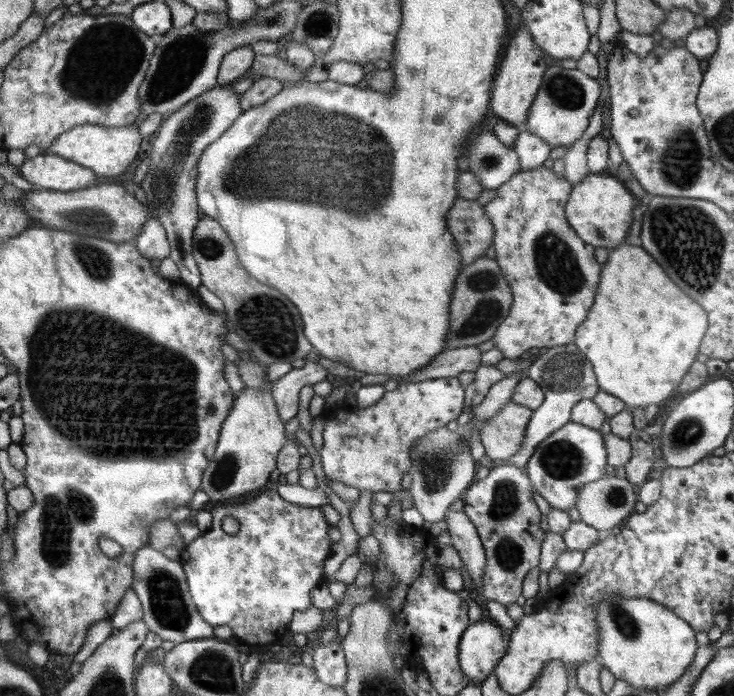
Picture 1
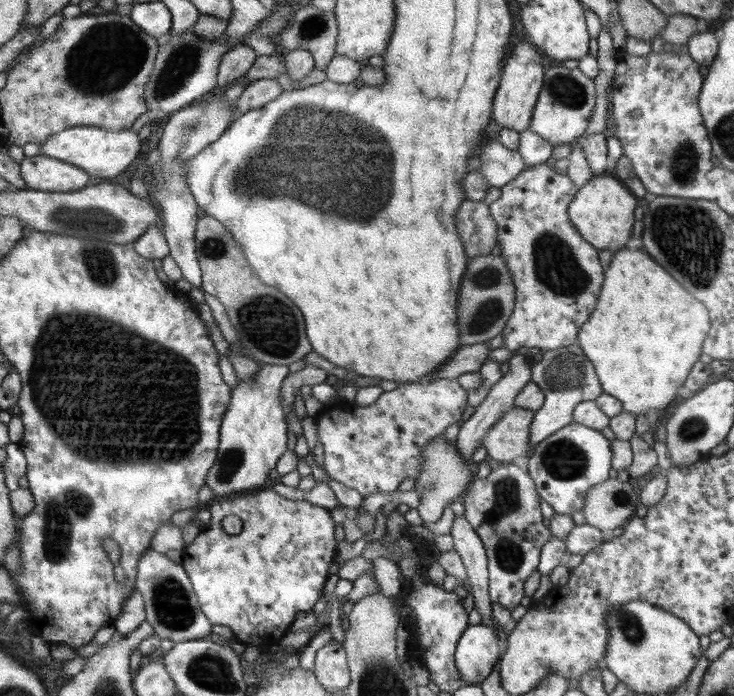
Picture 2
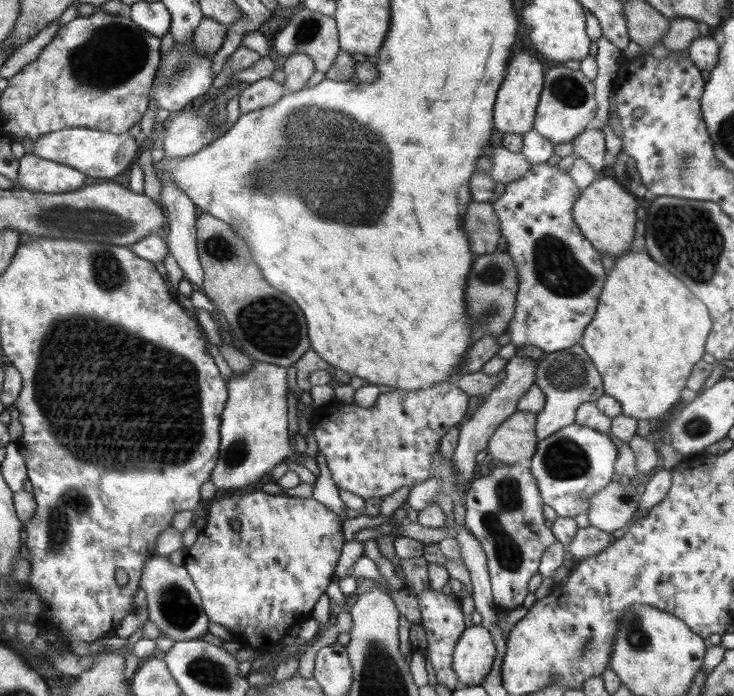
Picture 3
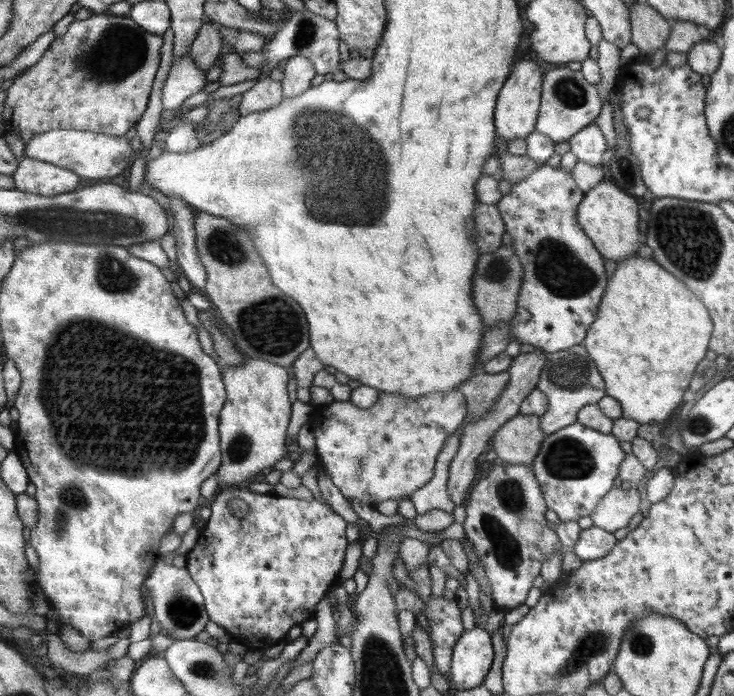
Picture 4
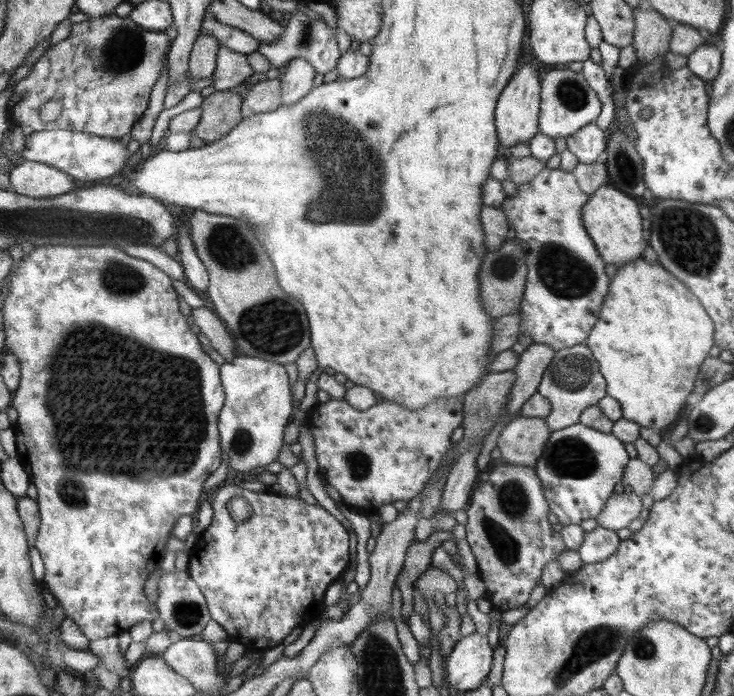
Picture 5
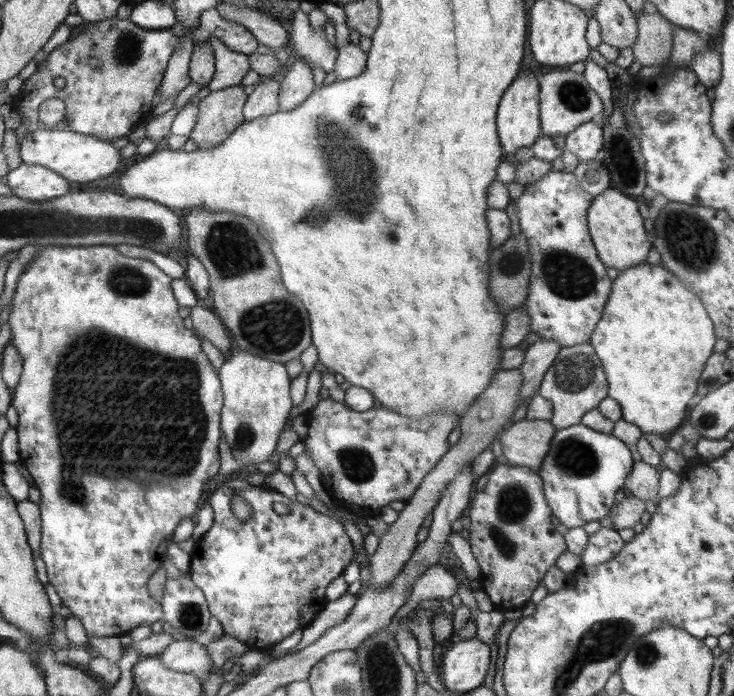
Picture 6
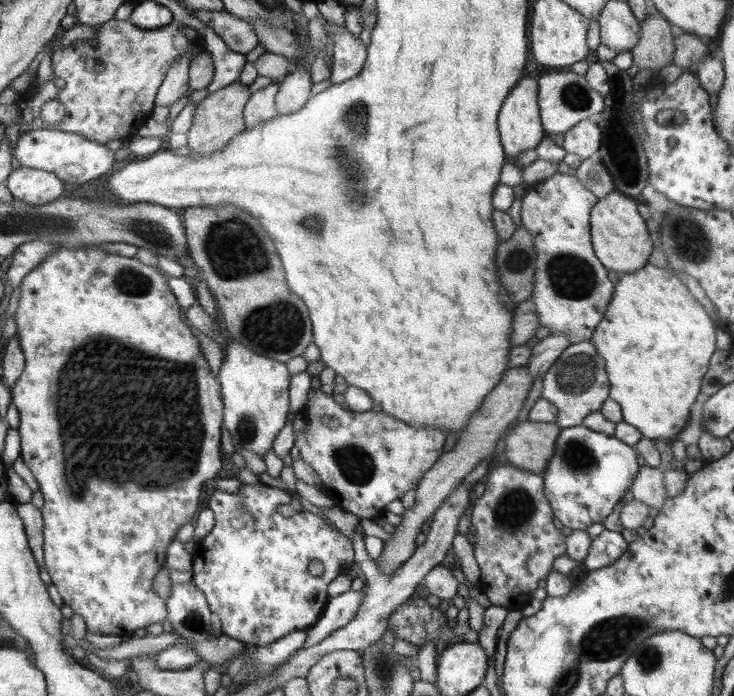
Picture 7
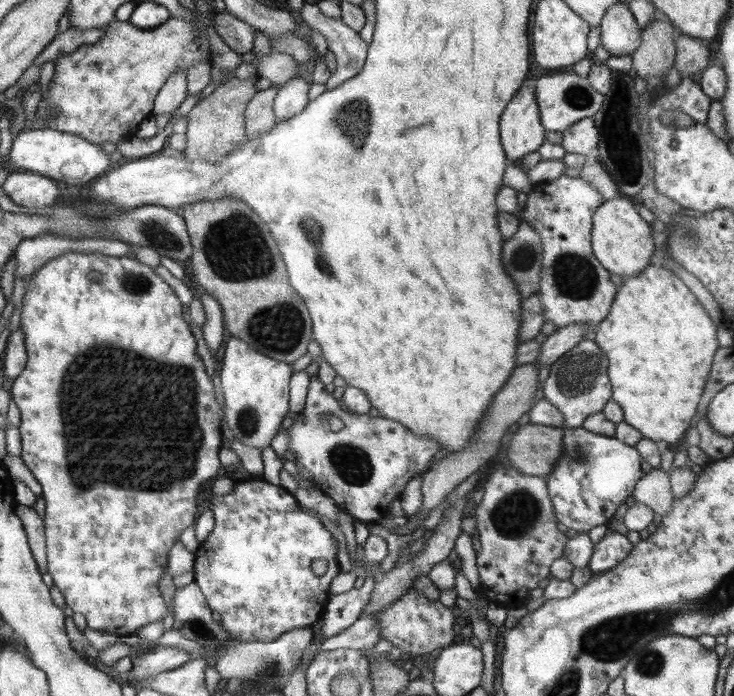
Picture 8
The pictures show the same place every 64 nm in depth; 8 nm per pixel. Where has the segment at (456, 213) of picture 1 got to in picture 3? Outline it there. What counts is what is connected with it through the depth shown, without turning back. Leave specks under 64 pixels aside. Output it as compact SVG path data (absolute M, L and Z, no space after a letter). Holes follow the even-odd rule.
M470 201L466 205L462 228L468 236L470 253L486 255L497 251L500 232L500 220L494 214L494 208L490 202Z

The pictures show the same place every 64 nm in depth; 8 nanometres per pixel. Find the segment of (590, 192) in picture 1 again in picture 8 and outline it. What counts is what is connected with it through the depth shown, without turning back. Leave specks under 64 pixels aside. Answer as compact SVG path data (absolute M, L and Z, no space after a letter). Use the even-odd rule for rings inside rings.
M623 195L602 201L592 215L591 248L594 256L611 274L623 278L636 276L650 264L650 258L655 251L651 226L644 220L634 204Z

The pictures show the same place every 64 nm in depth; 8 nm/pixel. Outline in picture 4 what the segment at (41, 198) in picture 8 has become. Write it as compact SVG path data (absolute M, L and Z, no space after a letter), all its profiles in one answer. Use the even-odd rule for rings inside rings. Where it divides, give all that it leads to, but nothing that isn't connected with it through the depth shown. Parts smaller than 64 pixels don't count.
M26 156L20 159L12 178L16 189L42 196L72 192L82 182L80 175L70 169Z

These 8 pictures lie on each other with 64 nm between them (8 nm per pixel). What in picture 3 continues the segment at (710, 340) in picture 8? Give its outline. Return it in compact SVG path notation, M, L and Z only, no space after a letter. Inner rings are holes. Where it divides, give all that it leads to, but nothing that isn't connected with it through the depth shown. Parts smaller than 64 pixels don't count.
M628 251L624 255L615 258L614 267L610 274L607 274L606 280L600 298L598 299L598 306L592 321L586 325L584 333L582 333L582 339L579 344L587 352L590 360L594 363L596 370L599 372L602 382L604 384L604 392L614 397L621 406L621 414L638 419L648 419L652 422L659 422L668 410L676 408L680 403L680 395L682 388L686 386L686 380L690 376L690 372L694 368L694 365L702 359L704 354L704 342L706 342L706 336L708 332L712 330L712 320L709 315L707 306L704 306L678 278L674 278L666 268L662 268L660 264L656 264L652 257L647 252L631 252Z

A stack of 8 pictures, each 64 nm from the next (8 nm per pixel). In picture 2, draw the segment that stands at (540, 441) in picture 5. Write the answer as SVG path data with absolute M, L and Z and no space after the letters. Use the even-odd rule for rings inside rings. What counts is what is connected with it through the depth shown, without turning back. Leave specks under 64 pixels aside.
M516 405L504 413L484 435L483 447L488 456L503 464L530 456L530 423L533 418L534 412Z

